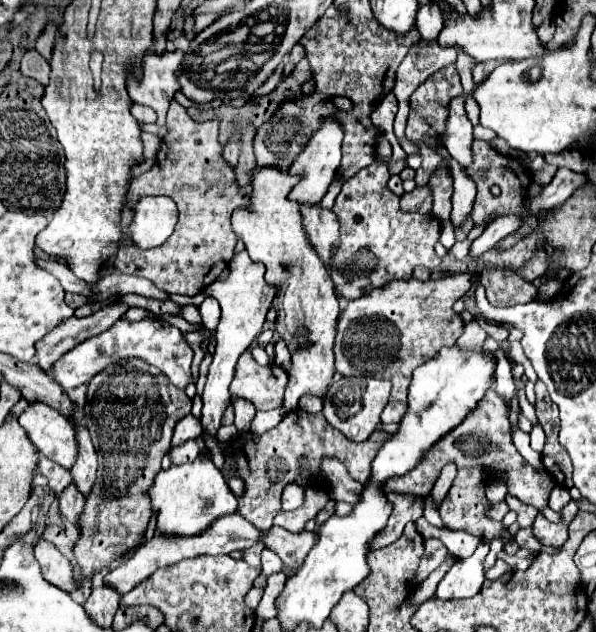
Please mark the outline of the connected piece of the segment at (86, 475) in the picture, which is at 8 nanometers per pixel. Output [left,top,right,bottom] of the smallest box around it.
[70,421,96,497]

